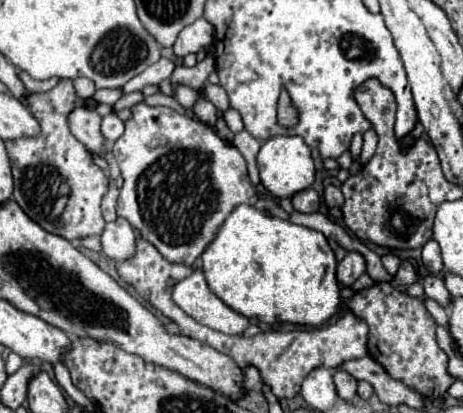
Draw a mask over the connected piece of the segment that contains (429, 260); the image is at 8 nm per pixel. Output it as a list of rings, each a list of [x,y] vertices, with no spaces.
[[[428,240],[422,248],[422,264],[426,266],[428,272],[432,274],[438,274],[444,264],[442,264],[442,256],[440,256],[440,246],[436,240]]]

